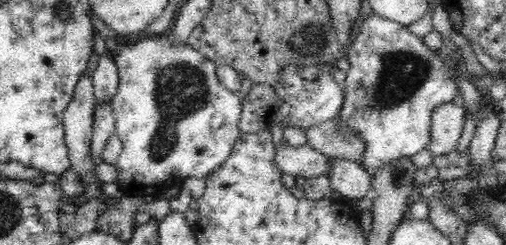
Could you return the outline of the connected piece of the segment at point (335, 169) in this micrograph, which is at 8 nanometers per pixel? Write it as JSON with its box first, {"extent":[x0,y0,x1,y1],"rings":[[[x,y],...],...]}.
{"extent":[328,158,373,202],"rings":[[[330,158],[328,179],[335,191],[347,201],[354,202],[373,191],[373,175],[360,166],[359,162]]]}

